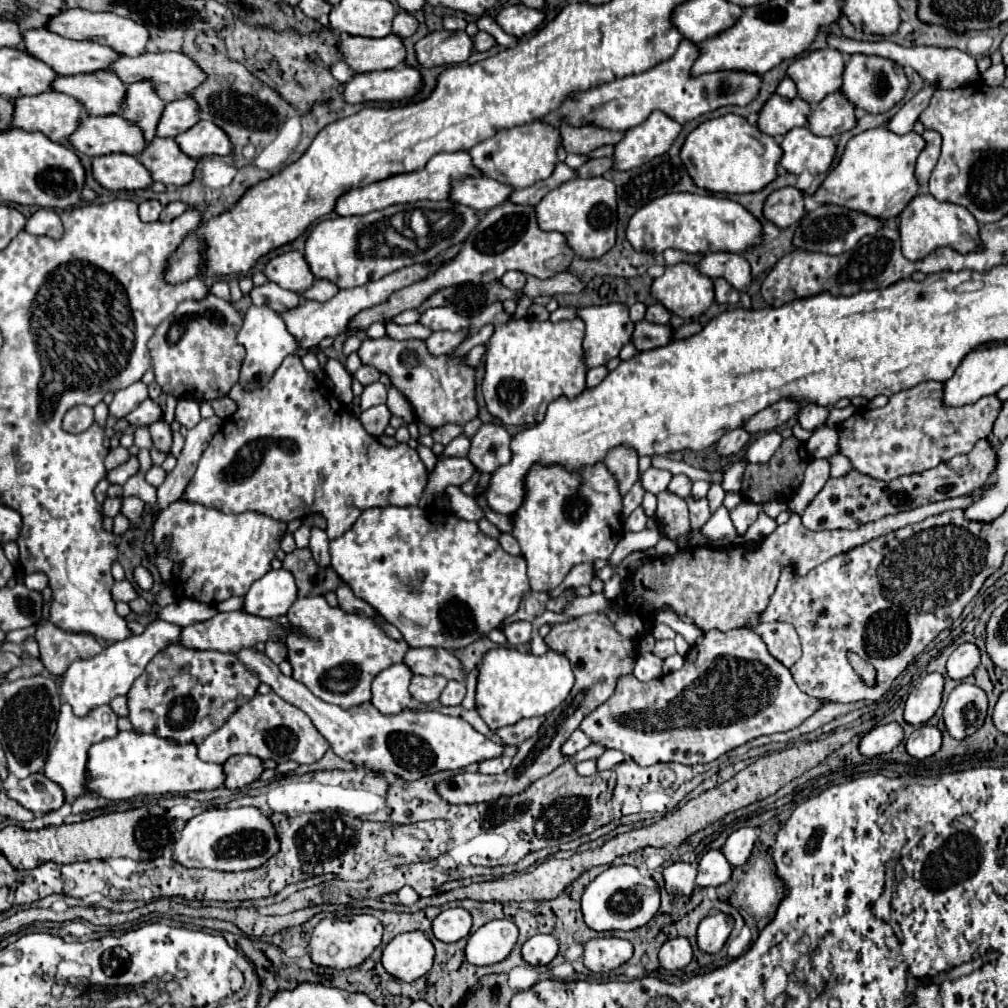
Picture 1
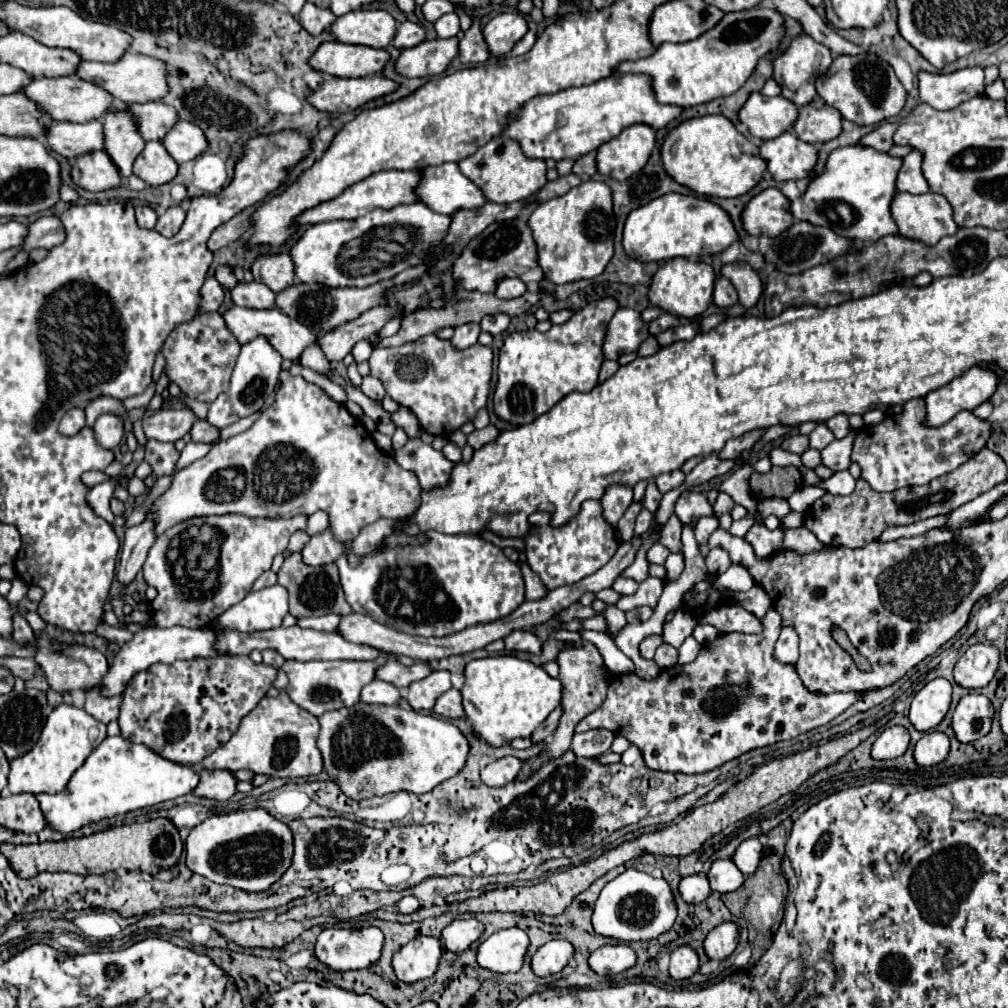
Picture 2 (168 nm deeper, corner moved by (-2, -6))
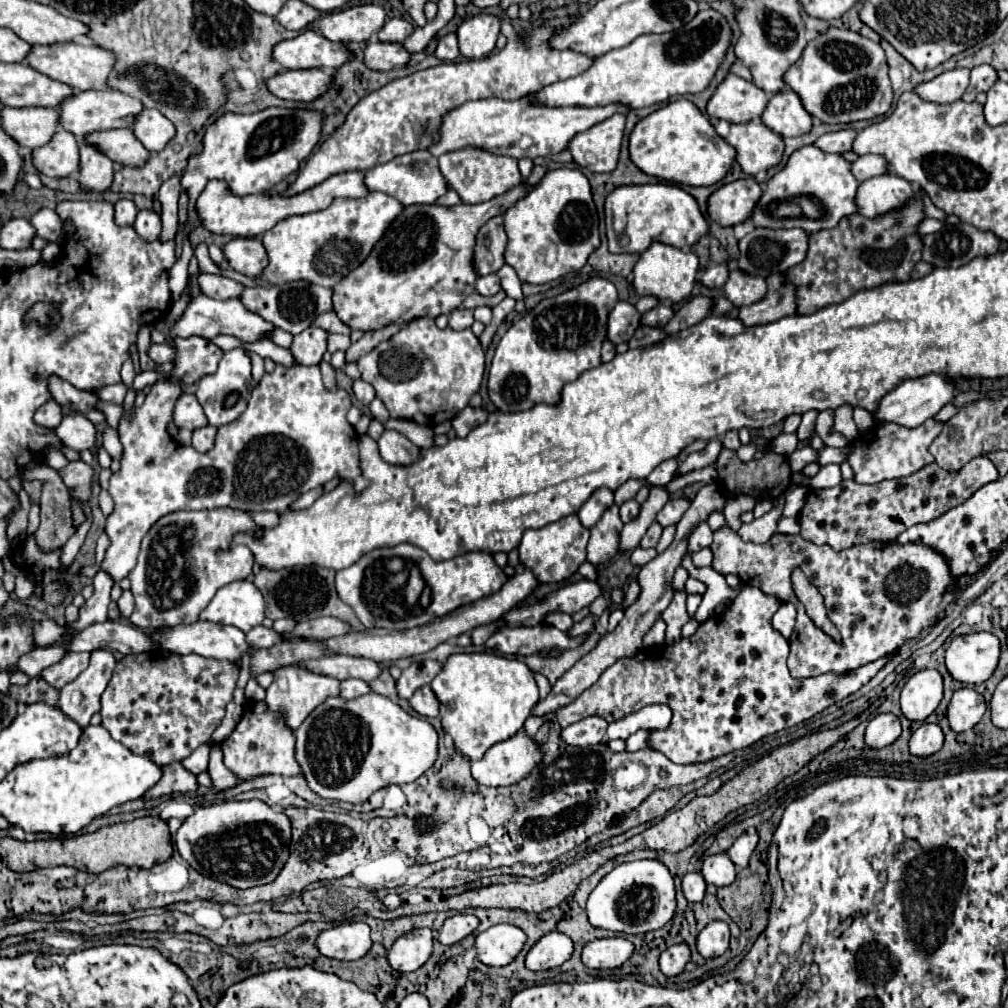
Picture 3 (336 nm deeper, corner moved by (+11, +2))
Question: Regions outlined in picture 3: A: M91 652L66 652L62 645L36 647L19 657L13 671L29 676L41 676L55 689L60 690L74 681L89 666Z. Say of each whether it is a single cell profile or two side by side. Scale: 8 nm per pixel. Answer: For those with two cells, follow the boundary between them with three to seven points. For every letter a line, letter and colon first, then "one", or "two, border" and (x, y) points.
A: two, border (65, 651), (61, 658), (47, 666), (40, 675)

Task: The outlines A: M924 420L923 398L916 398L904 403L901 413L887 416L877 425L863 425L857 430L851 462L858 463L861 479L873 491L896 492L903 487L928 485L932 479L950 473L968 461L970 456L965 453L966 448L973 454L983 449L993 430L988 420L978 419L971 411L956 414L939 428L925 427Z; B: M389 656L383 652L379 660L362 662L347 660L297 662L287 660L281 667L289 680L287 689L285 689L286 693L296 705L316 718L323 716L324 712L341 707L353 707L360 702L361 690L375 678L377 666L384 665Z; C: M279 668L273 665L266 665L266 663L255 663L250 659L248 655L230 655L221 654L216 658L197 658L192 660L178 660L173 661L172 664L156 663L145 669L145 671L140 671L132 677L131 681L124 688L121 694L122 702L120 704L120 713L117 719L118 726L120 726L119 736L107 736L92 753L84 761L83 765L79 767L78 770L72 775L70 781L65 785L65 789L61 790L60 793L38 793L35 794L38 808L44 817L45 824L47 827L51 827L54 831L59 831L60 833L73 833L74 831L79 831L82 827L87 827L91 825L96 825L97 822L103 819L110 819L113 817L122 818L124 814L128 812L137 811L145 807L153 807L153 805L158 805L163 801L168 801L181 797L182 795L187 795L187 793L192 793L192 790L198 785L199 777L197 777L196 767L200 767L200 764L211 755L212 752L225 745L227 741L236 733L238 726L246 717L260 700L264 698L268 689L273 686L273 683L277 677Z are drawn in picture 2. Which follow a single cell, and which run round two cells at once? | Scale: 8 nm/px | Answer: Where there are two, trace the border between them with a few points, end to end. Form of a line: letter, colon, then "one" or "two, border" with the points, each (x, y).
A: one
B: one
C: two, border (119, 736), (131, 742), (143, 744), (173, 762), (195, 767)

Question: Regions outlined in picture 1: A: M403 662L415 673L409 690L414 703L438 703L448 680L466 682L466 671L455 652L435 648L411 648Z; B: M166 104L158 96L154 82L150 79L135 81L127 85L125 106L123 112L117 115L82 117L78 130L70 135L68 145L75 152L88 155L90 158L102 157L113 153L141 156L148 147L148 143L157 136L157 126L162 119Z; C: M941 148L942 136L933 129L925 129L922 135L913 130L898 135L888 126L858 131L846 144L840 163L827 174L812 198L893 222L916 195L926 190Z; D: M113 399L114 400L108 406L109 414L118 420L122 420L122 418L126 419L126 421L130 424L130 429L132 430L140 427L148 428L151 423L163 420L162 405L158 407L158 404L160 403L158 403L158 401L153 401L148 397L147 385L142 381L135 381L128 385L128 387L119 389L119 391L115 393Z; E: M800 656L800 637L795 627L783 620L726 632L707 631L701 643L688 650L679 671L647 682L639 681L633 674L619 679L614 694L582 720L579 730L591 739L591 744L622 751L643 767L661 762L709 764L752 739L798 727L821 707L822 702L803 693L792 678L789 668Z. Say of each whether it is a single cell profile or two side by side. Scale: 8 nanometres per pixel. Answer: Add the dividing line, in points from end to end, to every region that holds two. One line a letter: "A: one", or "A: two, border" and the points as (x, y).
A: two, border (415, 674), (441, 674), (447, 680)
B: two, border (121, 113), (125, 118), (132, 120), (143, 130), (144, 138), (148, 142)
C: two, border (922, 135), (925, 146), (915, 163), (916, 178), (922, 190)
D: two, border (148, 398), (135, 407), (122, 417)
E: two, border (751, 629), (761, 637), (767, 650), (788, 668)

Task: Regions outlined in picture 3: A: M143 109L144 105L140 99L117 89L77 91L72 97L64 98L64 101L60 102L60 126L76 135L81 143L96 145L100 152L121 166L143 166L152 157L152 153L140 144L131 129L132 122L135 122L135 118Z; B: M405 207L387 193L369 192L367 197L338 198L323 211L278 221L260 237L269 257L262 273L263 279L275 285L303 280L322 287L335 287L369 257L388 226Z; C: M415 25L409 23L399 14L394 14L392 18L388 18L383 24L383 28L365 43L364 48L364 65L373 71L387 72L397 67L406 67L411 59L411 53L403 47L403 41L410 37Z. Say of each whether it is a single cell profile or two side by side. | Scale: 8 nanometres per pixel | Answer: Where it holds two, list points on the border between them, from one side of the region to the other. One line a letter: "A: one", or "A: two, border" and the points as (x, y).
A: two, border (130, 128), (97, 130), (85, 134), (80, 140)
B: one
C: two, border (376, 36), (379, 40), (401, 43)

